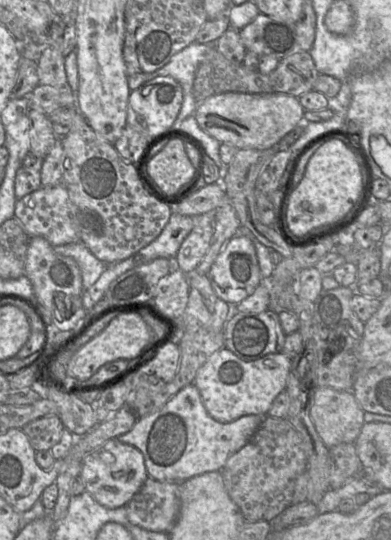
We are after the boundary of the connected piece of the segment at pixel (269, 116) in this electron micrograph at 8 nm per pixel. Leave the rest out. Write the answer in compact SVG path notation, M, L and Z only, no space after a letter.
M224 92L198 102L194 116L199 126L220 143L237 148L267 149L276 145L304 117L298 97L284 93Z

